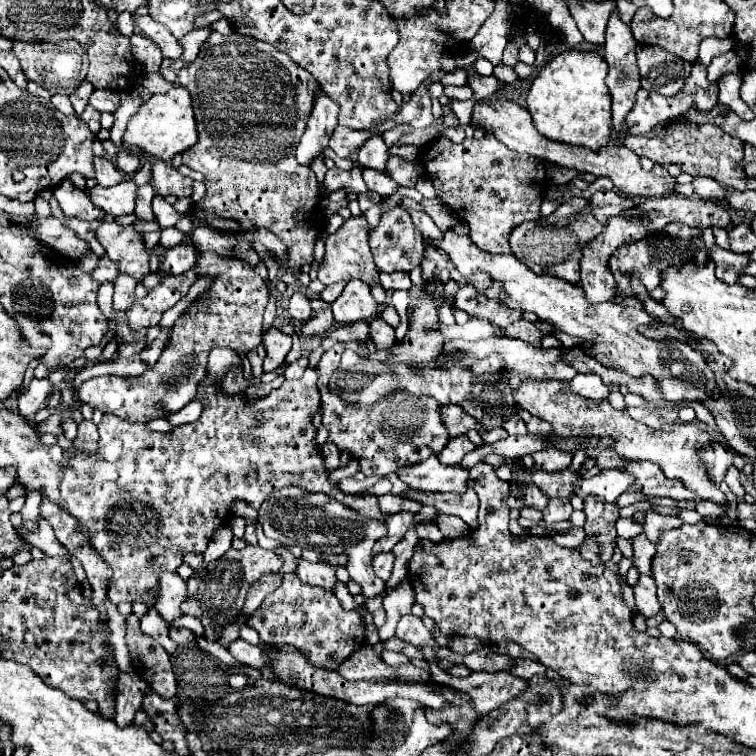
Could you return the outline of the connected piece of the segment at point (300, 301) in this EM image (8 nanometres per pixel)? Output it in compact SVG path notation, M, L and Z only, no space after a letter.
M295 292L289 300L289 314L293 320L297 322L305 322L313 316L313 310L311 310L311 298L303 292Z

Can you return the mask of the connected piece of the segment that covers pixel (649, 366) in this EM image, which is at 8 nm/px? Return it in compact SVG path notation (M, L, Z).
M453 228L443 232L441 240L435 240L433 246L445 250L455 264L455 268L463 276L471 276L473 272L487 272L491 280L497 280L503 284L499 298L503 304L509 304L509 308L517 308L523 312L537 314L539 320L545 320L553 324L555 330L565 332L569 336L583 338L581 350L595 356L599 362L605 362L607 366L627 372L635 378L653 376L657 382L657 388L661 392L661 398L669 404L687 404L687 402L705 402L705 400L717 400L723 398L725 392L719 388L715 372L707 366L703 356L695 352L691 346L679 342L679 340L649 340L643 338L637 328L641 324L651 324L649 314L643 314L643 310L615 304L613 300L603 304L591 304L585 298L583 288L577 284L569 284L561 278L555 278L551 274L535 274L529 266L519 262L515 256L503 256L503 254L487 254L479 250L469 236L457 234Z

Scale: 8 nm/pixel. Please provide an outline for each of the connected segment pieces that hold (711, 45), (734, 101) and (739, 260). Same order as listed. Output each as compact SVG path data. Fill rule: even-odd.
M707 38L701 42L701 48L699 48L699 58L701 58L701 64L703 66L709 66L711 64L711 58L713 56L719 56L727 50L731 50L731 38L727 40L719 40L719 38Z
M729 72L723 74L717 80L719 86L719 102L729 106L735 114L739 114L743 120L751 120L755 114L751 112L751 108L741 100L739 90L741 90L741 76L737 72Z
M713 246L709 258L717 262L717 278L727 284L735 284L743 274L745 266L751 262L751 254L737 254L721 246Z

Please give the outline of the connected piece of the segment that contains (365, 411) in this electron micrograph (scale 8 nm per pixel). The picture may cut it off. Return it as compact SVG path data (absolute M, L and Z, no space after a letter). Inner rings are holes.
M337 344L329 348L319 360L319 388L321 388L321 414L323 426L329 430L329 442L333 442L339 452L347 450L351 458L361 462L361 472L365 476L383 476L395 472L403 464L427 460L431 454L439 454L447 444L449 436L437 412L437 400L431 396L415 396L409 392L391 392L383 402L375 406L347 406L339 396L335 396L327 384L333 370L339 366L343 346Z

